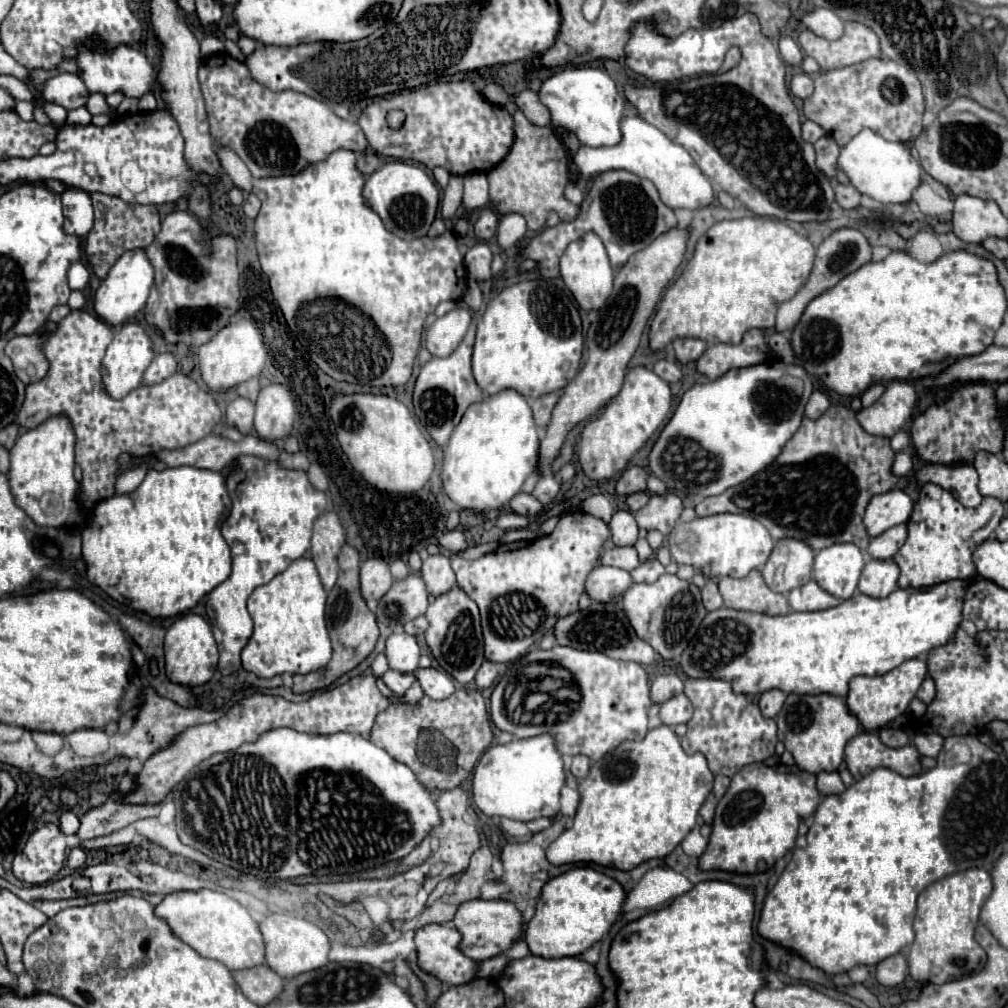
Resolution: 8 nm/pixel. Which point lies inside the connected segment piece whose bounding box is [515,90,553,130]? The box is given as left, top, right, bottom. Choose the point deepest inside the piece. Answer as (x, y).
(528, 101)

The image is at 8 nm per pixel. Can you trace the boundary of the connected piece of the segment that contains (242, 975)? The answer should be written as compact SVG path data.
M265 964L245 970L233 970L231 974L239 990L257 1006L265 1006L283 990L283 978Z

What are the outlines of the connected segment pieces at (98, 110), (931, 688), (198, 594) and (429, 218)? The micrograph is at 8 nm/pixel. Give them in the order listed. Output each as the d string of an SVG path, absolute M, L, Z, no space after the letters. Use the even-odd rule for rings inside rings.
M91 94L91 98L87 100L87 106L85 106L87 110L89 110L89 114L103 114L103 112L111 112L109 110L109 106L107 106L107 102L105 102L105 96L103 94Z
M929 676L923 680L923 684L921 684L919 692L917 692L917 698L923 700L925 704L929 704L931 698L935 698L935 684L933 684L933 680Z
M191 466L167 468L163 472L149 470L135 492L103 500L91 512L89 526L83 530L87 578L119 604L145 612L151 618L171 618L195 608L203 596L231 574L231 552L221 536L227 504L231 504L231 498L219 472Z
M387 162L375 170L363 186L365 204L379 214L385 228L403 240L423 238L435 218L439 204L439 190L423 168L411 162Z

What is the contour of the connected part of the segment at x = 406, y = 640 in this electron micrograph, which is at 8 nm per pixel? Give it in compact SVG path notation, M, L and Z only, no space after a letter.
M405 632L391 634L387 638L385 656L387 656L389 668L403 674L413 674L419 666L419 646L415 638Z

